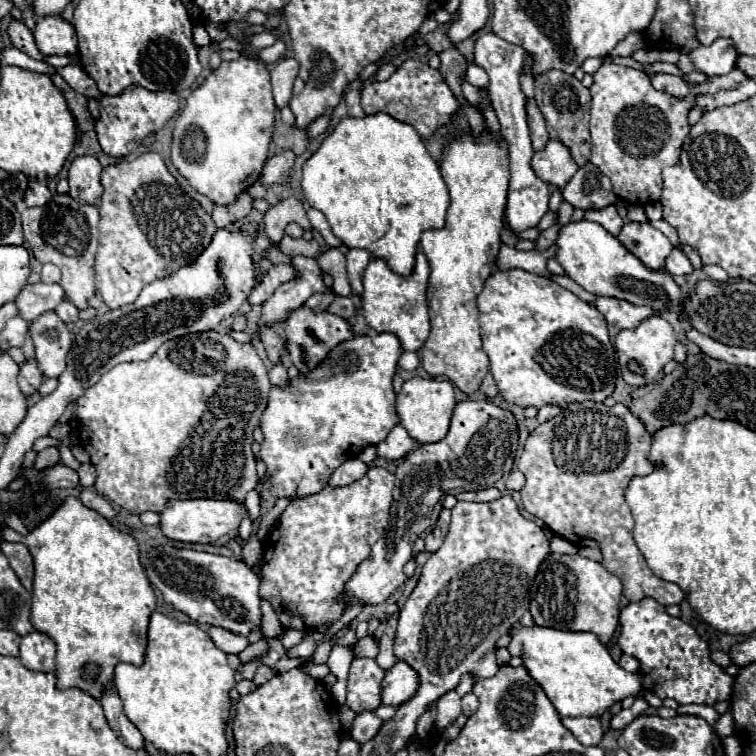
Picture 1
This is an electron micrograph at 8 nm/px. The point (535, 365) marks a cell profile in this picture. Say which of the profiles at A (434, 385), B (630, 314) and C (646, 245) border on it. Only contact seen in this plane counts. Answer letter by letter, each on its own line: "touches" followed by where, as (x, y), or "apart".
A: apart
B: touches (601, 313)
C: apart

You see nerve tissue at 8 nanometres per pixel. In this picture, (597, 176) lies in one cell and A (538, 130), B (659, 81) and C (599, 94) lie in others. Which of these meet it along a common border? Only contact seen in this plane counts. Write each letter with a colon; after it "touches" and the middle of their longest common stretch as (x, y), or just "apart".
A: apart
B: apart
C: touches (605, 175)

